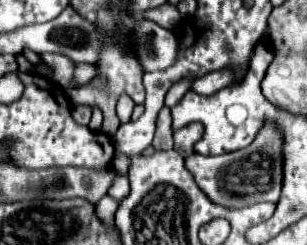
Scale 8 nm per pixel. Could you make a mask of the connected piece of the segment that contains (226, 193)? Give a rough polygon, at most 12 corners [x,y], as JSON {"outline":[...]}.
{"outline":[[282,136],[222,156],[190,154],[186,170],[220,206],[278,202]]}

